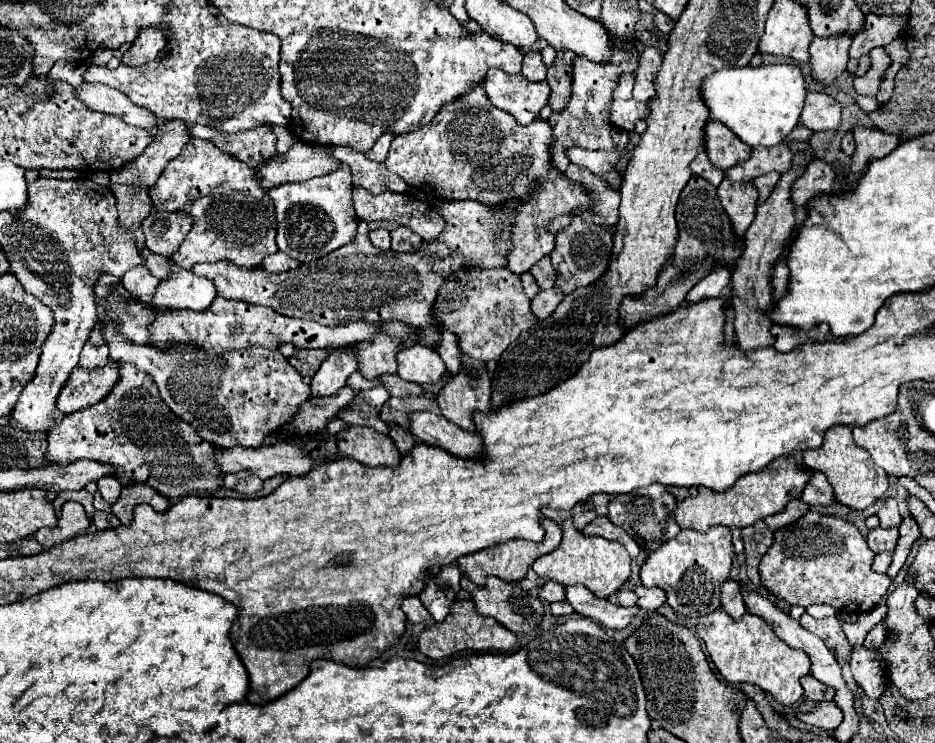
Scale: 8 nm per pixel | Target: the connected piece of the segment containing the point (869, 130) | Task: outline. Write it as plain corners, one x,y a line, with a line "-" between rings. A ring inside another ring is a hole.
854,125
852,133
854,133
854,141
856,141
856,153
852,157
852,169
850,169
850,175
848,175
850,183
854,183
860,177
868,159
884,157
892,149
896,149
898,143
900,143
900,135
884,133
876,127

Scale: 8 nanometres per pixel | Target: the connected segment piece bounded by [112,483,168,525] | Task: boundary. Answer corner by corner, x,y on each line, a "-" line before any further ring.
132,483
122,487
122,493
118,501
112,505
112,513
120,519
122,525
128,525
132,521
132,509
140,503
152,505
156,511
166,511
168,509
168,499
154,491
152,487
144,483

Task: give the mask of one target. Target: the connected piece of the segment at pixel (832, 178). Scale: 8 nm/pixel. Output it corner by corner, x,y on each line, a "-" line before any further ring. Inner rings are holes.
814,159
808,163
804,175
792,185
792,201
796,207
804,207
816,193
830,193
836,183
836,173
830,163

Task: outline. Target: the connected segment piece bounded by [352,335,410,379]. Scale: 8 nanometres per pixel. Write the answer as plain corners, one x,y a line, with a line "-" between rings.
380,335
380,339
368,339
368,343
360,343
360,345
352,345
352,347
356,347
356,351
360,351
360,355
358,355
360,373
366,379
376,379
382,373
396,373
396,351
410,347
410,343
396,343
394,339

